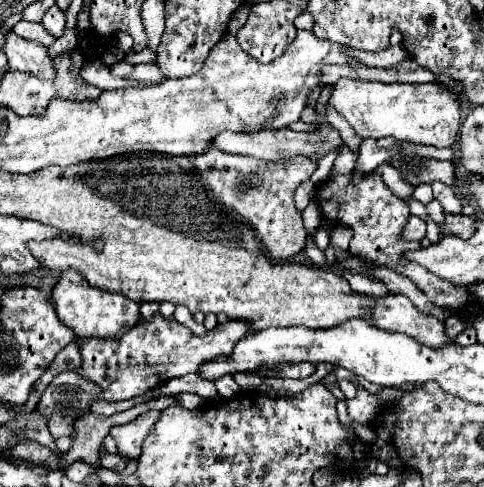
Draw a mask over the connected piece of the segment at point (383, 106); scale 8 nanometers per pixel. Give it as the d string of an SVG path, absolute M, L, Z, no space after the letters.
M339 80L329 104L355 128L361 138L393 136L413 144L429 144L437 148L453 146L459 134L461 102L437 82L427 84L383 84L365 80Z

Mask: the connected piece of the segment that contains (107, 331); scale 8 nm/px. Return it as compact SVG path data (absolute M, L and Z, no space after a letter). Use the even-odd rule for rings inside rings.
M65 270L61 272L57 284L53 286L51 300L55 304L57 318L69 326L77 336L83 338L119 338L123 336L129 328L133 328L141 314L139 314L139 304L129 300L123 294L113 294L105 292L101 288L93 288L77 270Z

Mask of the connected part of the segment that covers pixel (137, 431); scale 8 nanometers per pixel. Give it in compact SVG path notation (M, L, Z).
M149 410L129 424L113 426L109 434L113 436L113 440L117 444L117 454L123 456L127 462L137 460L141 456L141 444L143 444L145 436L149 434L149 430L153 428L153 424L159 420L159 414L161 412L157 412L157 410Z

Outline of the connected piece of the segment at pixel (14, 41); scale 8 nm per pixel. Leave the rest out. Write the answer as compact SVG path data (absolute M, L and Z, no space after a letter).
M9 32L3 52L9 58L9 70L19 70L43 80L53 80L53 58L47 54L47 48L43 44L23 40L15 32Z

